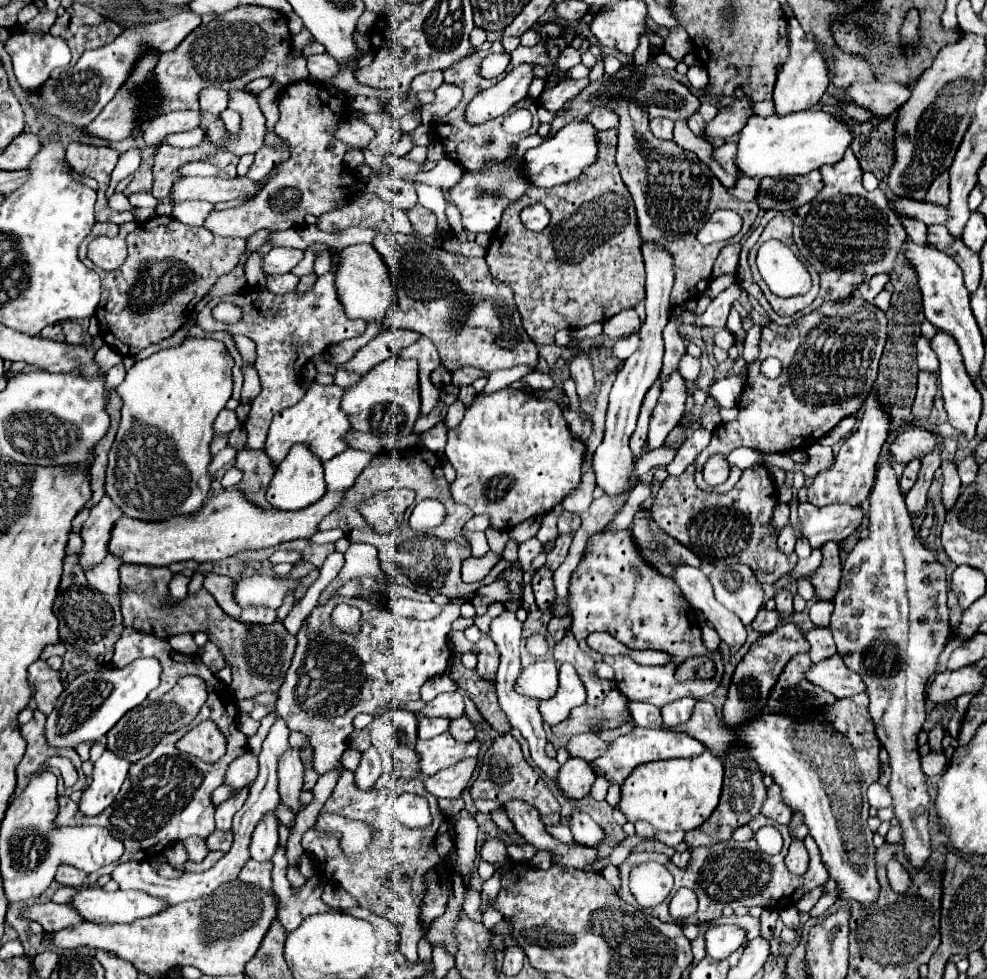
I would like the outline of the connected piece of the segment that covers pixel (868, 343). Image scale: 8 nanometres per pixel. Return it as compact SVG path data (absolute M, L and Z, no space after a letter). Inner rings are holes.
M850 297L840 303L824 303L788 327L778 323L764 325L758 345L760 357L748 365L748 379L738 403L738 419L722 423L714 429L710 445L696 459L696 485L704 491L726 493L738 481L738 469L732 467L726 483L708 487L702 479L702 465L710 455L728 455L740 445L748 445L762 453L786 453L796 449L806 451L810 445L818 443L844 417L858 411L858 395L850 395L850 401L844 401L832 397L828 389L866 389L868 395L876 381L884 341L886 315L874 303L868 303L862 297ZM766 357L776 357L782 361L784 369L778 379L766 379L760 375L760 363ZM848 409L854 411L846 415Z

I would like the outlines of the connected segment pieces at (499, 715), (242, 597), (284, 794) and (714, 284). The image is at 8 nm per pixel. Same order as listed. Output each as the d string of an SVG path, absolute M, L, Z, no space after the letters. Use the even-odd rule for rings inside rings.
M476 671L470 673L470 677L464 683L464 689L468 693L468 697L476 703L476 707L480 709L482 717L500 733L508 733L510 725L508 725L508 717L504 715L504 711L498 705L498 697L496 697L496 681L492 681L492 685L488 685L488 681L480 681L480 677L476 677Z
M252 575L252 577L244 577L238 581L236 601L240 603L240 607L268 605L272 609L278 609L282 605L284 593L296 587L298 587L298 581Z
M288 749L278 761L278 779L280 779L278 793L282 805L286 805L294 813L304 809L304 803L300 801L302 777L304 777L304 765L300 761L300 753L298 749Z
M728 273L728 275L722 275L722 277L718 277L718 279L712 279L710 281L710 287L708 287L708 295L710 297L716 297L720 291L724 291L728 285L732 285L732 283L736 283L736 275L734 273Z

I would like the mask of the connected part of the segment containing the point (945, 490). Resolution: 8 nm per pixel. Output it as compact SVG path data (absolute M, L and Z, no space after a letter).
M952 463L942 465L944 471L944 485L942 485L942 505L944 509L952 509L956 503L956 497L960 497L960 477L956 473L956 467Z

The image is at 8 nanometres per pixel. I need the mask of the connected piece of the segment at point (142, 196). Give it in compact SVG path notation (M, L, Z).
M132 193L132 195L128 195L128 199L134 207L152 207L152 209L156 209L160 205L160 201L156 197L152 197L150 193Z

